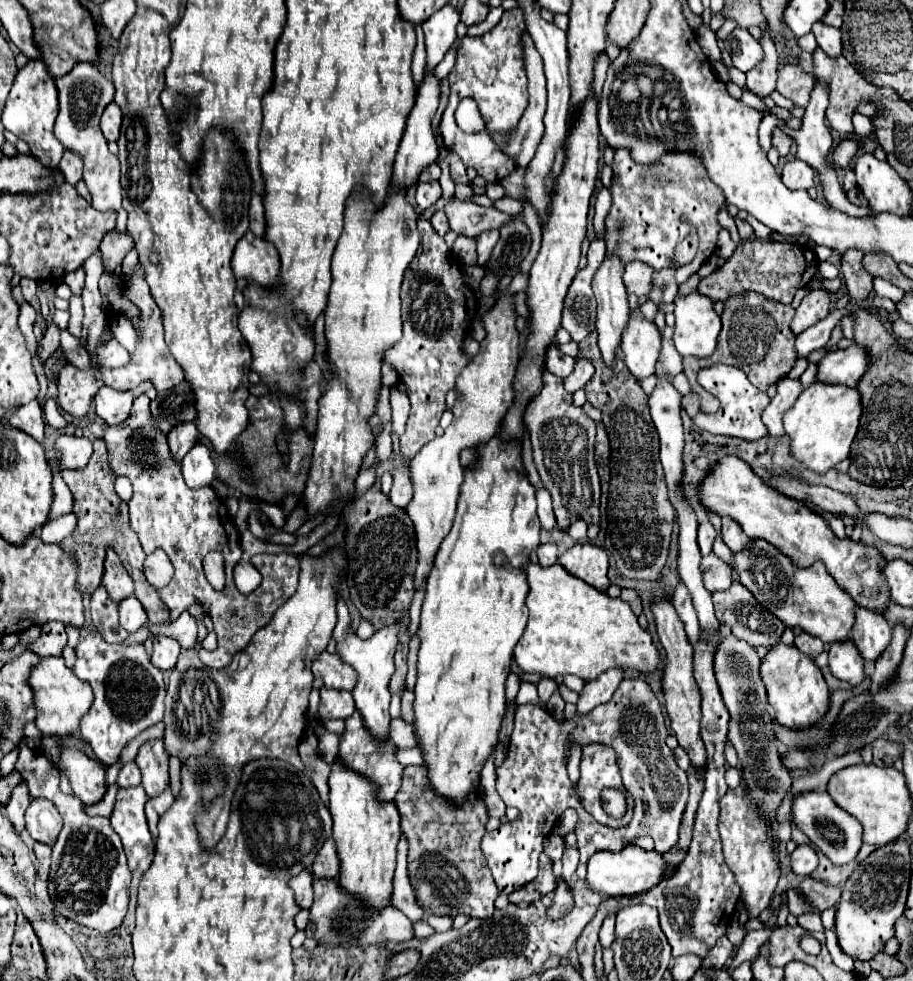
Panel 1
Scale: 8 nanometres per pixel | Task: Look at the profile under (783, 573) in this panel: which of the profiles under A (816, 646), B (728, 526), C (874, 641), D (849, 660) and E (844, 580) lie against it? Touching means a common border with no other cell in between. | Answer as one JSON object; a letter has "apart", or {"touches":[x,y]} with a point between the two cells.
{"A":{"touches":[814,636]},"B":{"touches":[745,549]},"C":{"touches":[853,623]},"D":{"touches":[840,642]},"E":{"touches":[809,566]}}

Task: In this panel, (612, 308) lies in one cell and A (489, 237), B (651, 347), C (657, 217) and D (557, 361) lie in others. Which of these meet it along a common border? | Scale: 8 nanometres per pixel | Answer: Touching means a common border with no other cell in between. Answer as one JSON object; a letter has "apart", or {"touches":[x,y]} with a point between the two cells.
{"A":"apart","B":{"touches":[624,331]},"C":{"touches":[617,256]},"D":"apart"}

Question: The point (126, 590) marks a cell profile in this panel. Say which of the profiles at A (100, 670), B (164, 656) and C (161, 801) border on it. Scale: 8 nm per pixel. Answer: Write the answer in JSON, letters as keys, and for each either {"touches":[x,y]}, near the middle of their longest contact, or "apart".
{"A":"apart","B":"apart","C":"apart"}

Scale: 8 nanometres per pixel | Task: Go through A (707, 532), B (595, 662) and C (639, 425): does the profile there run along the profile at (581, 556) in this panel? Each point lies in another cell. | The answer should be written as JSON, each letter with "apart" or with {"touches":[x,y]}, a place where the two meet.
{"A":"apart","B":{"touches":[580,578]},"C":{"touches":[608,554]}}

